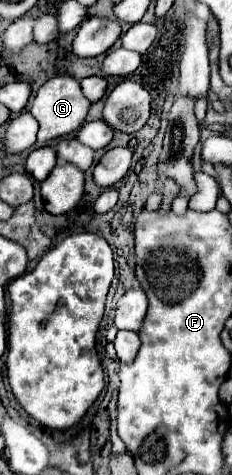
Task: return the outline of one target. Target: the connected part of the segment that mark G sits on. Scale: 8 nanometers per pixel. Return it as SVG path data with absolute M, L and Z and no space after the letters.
M58 75L58 77L48 79L38 89L38 93L32 101L32 109L30 109L30 113L34 115L34 119L40 125L38 141L46 143L46 141L52 141L52 139L58 139L58 137L64 137L64 135L70 135L70 133L78 131L84 125L88 109L90 109L90 101L84 99L84 93L80 89L78 79L74 79L70 75Z

